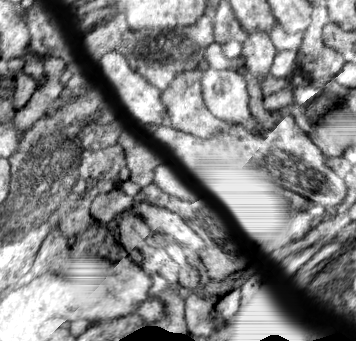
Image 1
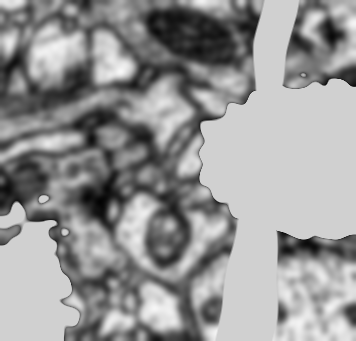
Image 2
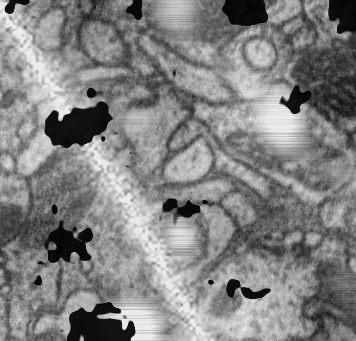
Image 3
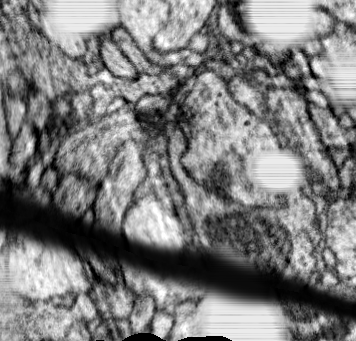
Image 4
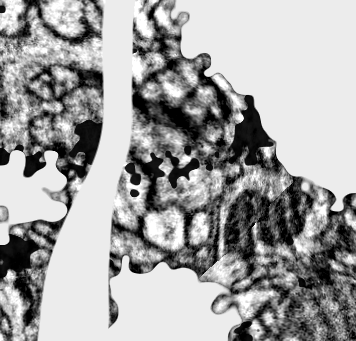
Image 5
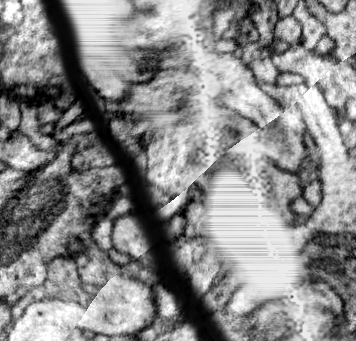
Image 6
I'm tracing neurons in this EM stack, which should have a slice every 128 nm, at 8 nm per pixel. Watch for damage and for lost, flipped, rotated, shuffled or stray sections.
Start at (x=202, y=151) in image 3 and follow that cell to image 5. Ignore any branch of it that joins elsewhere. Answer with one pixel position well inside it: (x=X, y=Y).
(x=164, y=228)

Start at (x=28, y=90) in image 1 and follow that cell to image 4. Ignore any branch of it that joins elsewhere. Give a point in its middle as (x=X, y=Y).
(x=16, y=113)

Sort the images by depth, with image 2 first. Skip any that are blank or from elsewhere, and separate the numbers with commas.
2, 3, 1, 6, 4, 5

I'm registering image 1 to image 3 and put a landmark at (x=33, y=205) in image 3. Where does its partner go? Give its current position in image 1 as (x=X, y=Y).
(x=25, y=178)

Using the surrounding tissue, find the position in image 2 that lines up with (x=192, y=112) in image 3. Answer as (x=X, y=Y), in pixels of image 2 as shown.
(x=189, y=118)

